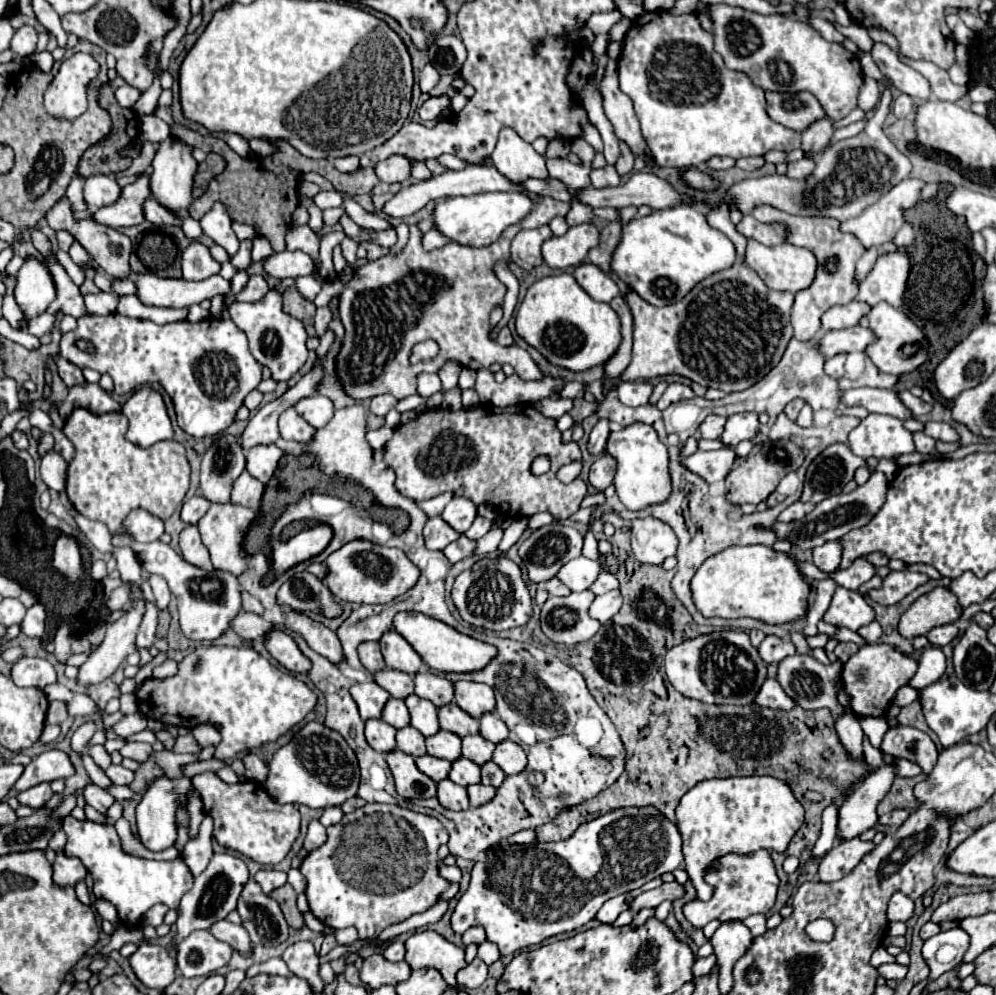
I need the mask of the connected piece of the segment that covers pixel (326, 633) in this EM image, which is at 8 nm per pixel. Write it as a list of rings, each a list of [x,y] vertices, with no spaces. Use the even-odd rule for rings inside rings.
[[[282,608],[282,610],[284,610],[284,624],[288,628],[292,628],[294,632],[300,632],[314,652],[318,652],[332,664],[342,662],[342,644],[332,630],[328,630],[320,622],[314,622],[314,620],[294,612],[292,608]]]

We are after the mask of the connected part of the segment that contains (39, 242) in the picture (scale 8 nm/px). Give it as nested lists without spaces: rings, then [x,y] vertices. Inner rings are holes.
[[[34,230],[34,232],[32,232],[32,240],[34,240],[36,250],[38,250],[42,256],[50,256],[50,242],[48,242],[48,238],[46,238],[42,232]]]

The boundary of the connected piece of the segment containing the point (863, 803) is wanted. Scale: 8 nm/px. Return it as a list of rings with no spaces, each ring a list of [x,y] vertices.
[[[884,764],[880,770],[874,770],[838,808],[838,840],[850,840],[850,838],[856,838],[860,836],[862,832],[866,832],[868,828],[872,828],[878,820],[878,814],[876,814],[876,806],[878,802],[886,796],[886,792],[890,790],[892,786],[892,780],[894,780],[894,766],[890,764]]]

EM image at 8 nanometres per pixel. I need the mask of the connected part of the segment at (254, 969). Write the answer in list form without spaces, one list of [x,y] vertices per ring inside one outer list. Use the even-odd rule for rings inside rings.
[[[273,958],[267,962],[254,964],[247,971],[247,977],[253,977],[260,973],[269,973],[274,975],[280,975],[287,978],[292,977],[294,974],[289,970],[286,963],[282,958]]]

